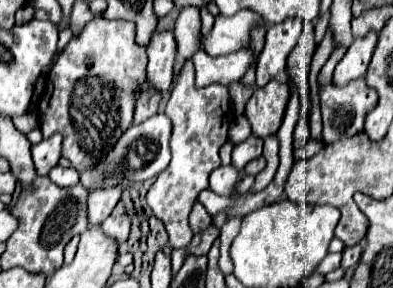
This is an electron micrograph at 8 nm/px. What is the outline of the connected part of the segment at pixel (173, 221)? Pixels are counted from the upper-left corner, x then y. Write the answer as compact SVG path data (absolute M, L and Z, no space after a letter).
M186 59L182 65L172 95L166 103L166 115L172 121L172 137L170 137L170 149L172 149L172 161L170 165L156 177L152 183L146 199L152 207L154 215L164 221L166 231L170 235L170 245L174 249L188 247L194 233L188 225L188 213L202 189L208 187L208 175L212 169L220 165L218 151L228 141L228 87L224 85L208 85L208 87L196 87L194 83L194 67L192 59Z

